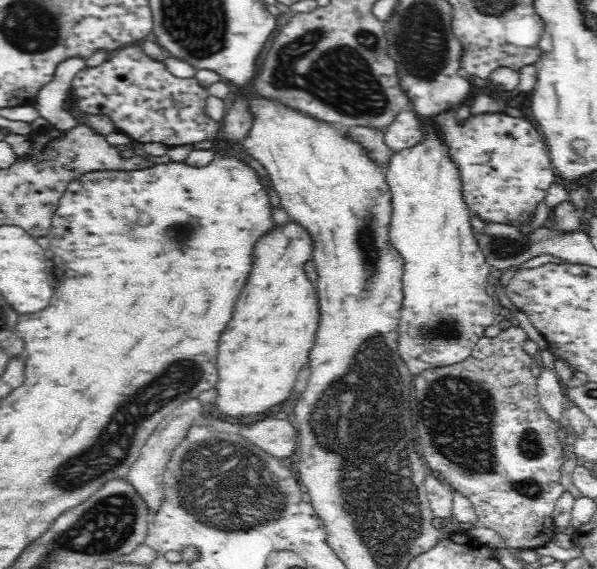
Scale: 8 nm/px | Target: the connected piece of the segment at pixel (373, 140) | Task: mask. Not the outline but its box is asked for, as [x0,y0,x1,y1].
[342,126,394,166]

